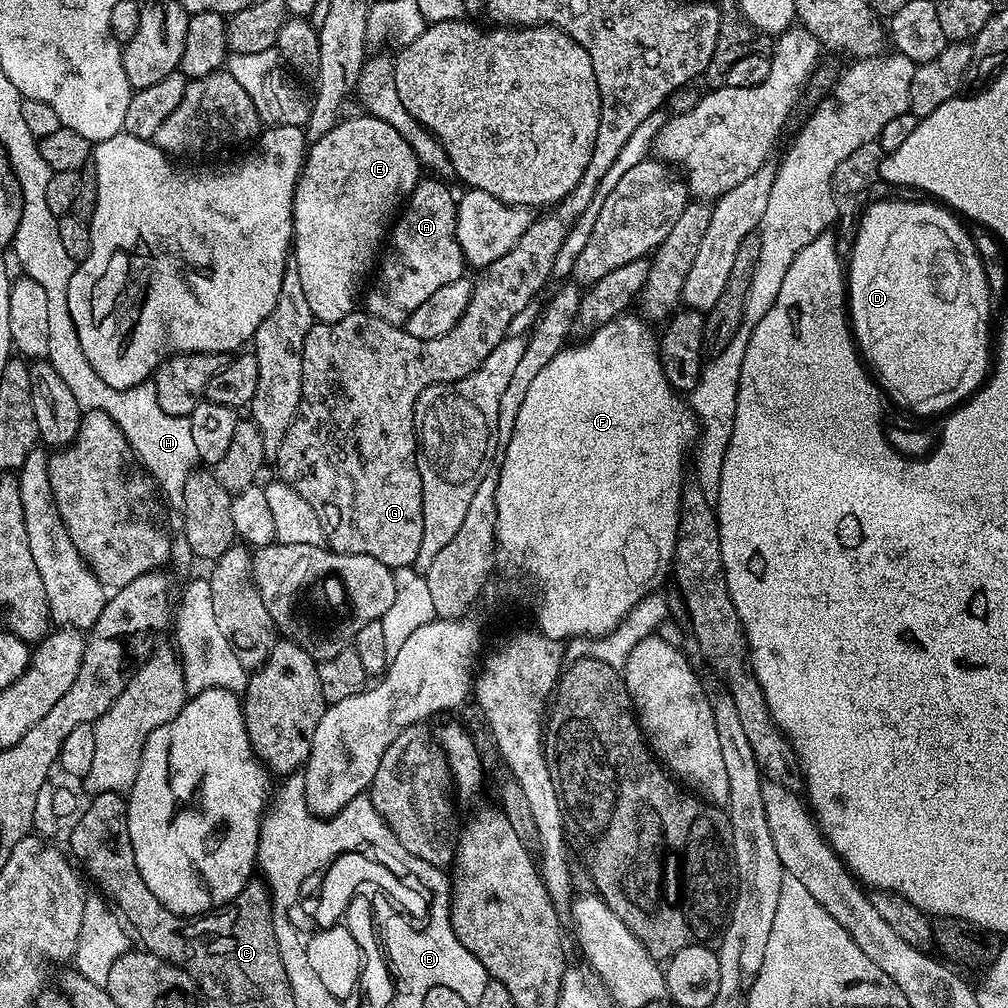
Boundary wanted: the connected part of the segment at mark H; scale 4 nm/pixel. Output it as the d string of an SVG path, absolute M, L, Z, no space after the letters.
M152 380L138 383L128 389L113 389L98 400L99 407L112 418L125 438L131 442L132 451L157 483L167 505L169 502L176 510L183 509L188 476L180 476L180 488L176 488L168 472L180 472L180 464L188 464L188 472L192 472L199 465L200 459L195 449L194 438L191 437L188 417L168 415L162 410L157 400L156 383Z

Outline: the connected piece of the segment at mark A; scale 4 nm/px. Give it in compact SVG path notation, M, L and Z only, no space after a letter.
M421 179L408 195L386 237L386 247L379 257L374 279L363 293L363 307L374 318L382 318L382 322L407 325L410 314L414 314L414 310L434 294L434 290L465 275L464 251L456 237L457 197L452 197L443 179L432 179L436 180Z

